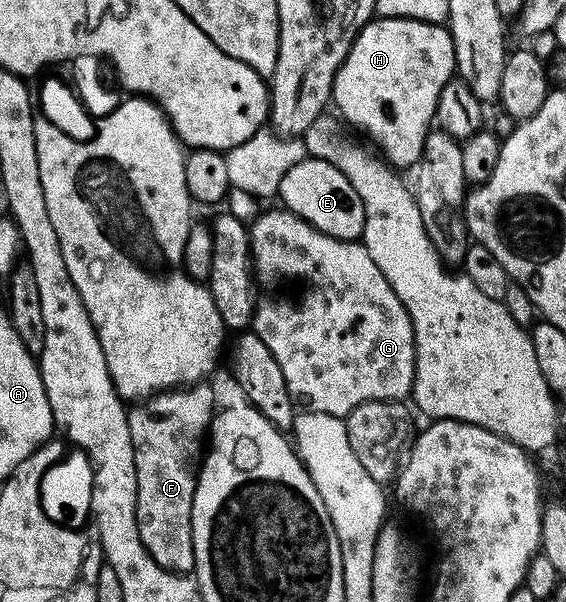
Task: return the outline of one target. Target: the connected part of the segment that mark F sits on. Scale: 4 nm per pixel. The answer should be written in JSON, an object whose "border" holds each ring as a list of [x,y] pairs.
{"border":[[[201,381],[195,385],[185,385],[179,389],[161,391],[155,395],[147,396],[143,401],[135,404],[136,408],[128,411],[128,424],[130,425],[130,441],[134,445],[134,469],[136,470],[136,520],[138,521],[138,537],[142,537],[142,545],[168,571],[188,573],[196,566],[194,561],[194,537],[192,536],[192,506],[194,505],[194,493],[196,492],[196,477],[200,474],[202,466],[202,452],[206,447],[206,436],[209,434],[214,418],[212,406],[216,403],[216,395],[207,387],[207,382]]]}

